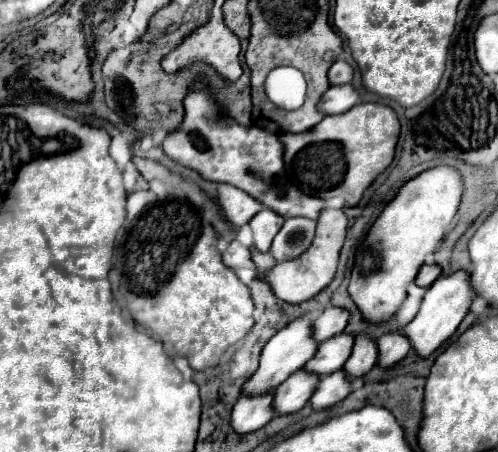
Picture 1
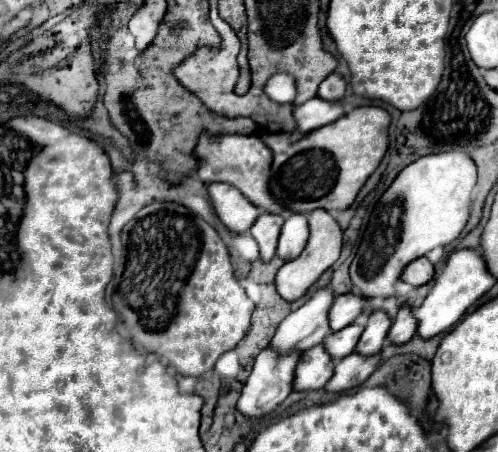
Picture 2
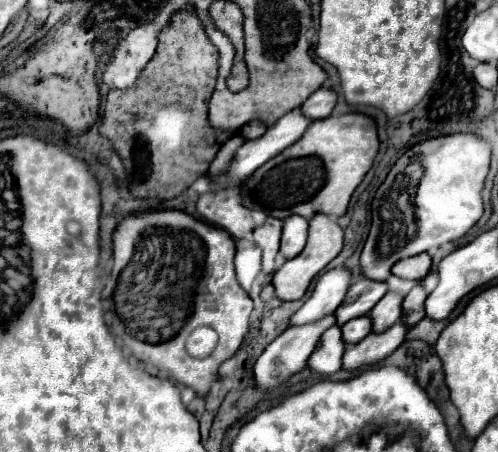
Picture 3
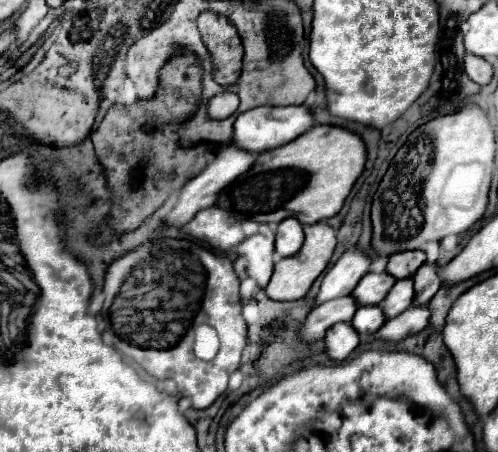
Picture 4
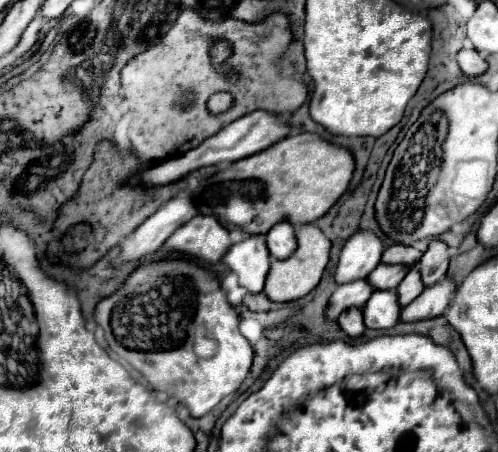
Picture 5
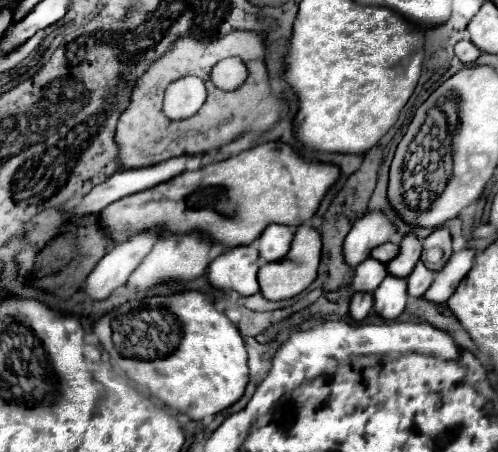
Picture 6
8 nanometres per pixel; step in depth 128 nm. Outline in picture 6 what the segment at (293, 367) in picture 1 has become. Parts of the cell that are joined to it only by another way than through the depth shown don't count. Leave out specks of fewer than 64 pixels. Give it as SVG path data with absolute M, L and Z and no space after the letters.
M368 210L358 218L344 240L346 262L354 268L370 256L370 250L388 242L396 232L394 222L382 210Z

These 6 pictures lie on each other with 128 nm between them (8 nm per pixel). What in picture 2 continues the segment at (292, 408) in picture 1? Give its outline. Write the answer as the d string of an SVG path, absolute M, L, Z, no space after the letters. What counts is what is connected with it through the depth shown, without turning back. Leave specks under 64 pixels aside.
M318 344L316 348L310 348L302 354L298 366L296 366L296 378L294 378L294 390L318 390L324 388L326 382L332 378L336 362L324 352L324 344Z

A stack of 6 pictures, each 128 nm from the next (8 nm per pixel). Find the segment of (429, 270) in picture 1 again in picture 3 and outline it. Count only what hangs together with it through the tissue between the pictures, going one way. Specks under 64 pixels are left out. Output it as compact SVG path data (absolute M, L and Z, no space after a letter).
M416 254L406 260L398 260L392 266L392 274L404 280L422 280L430 270L430 256L428 254Z

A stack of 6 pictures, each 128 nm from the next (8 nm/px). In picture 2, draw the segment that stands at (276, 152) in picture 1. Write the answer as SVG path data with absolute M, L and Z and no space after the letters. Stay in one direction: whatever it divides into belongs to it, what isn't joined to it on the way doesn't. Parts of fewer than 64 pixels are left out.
M202 134L196 144L196 156L200 158L198 178L202 182L228 182L236 186L252 204L266 208L268 212L280 212L280 204L268 192L272 152L258 136L220 136L218 140Z

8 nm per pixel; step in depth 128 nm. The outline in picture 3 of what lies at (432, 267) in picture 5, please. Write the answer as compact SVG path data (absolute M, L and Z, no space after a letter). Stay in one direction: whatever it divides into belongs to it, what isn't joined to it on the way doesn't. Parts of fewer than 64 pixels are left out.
M416 282L416 286L408 292L408 296L406 296L404 302L402 302L402 306L404 306L404 316L402 316L402 320L404 320L408 326L418 324L418 322L426 316L426 312L424 312L424 302L426 302L426 298L428 298L426 288L424 288L420 282Z

